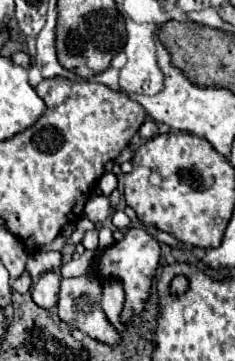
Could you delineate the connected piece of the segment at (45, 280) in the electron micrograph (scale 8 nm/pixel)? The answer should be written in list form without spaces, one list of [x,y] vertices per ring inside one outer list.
[[[48,271],[38,277],[34,289],[32,289],[32,299],[36,305],[44,309],[52,309],[58,303],[58,285],[60,285],[60,275],[54,271]]]

